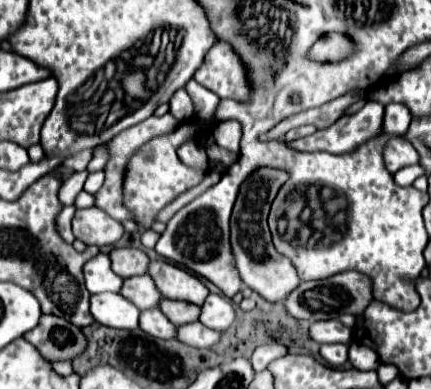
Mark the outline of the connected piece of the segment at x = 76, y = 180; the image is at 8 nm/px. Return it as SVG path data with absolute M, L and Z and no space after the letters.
M81 171L81 173L73 173L69 179L63 181L63 187L59 191L59 199L63 205L73 205L77 193L83 189L85 179L87 179L87 171Z

